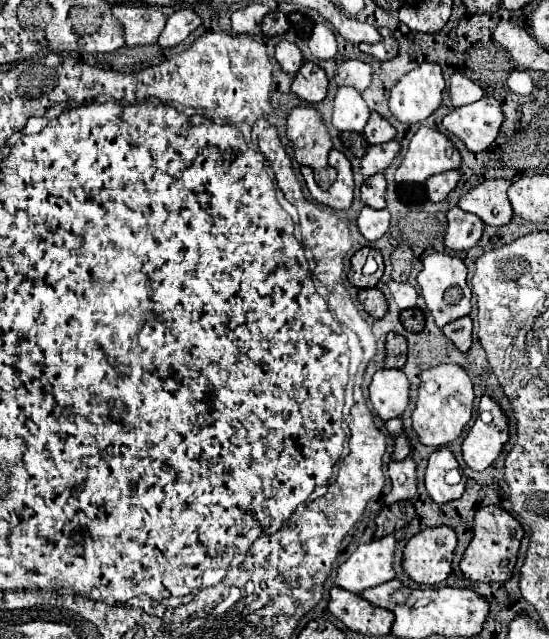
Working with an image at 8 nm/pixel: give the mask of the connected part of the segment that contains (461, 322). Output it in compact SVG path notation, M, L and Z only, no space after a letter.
M463 316L463 318L443 326L443 332L461 352L467 352L469 346L471 346L471 328L473 328L471 326L471 318Z

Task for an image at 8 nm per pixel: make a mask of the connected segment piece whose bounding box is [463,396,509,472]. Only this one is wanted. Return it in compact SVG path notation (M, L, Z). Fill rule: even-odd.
M489 396L481 398L479 410L491 412L493 420L489 424L483 424L477 418L473 428L469 430L467 438L463 440L463 460L471 470L477 470L477 472L485 470L487 466L491 466L495 462L503 444L509 438L507 418Z

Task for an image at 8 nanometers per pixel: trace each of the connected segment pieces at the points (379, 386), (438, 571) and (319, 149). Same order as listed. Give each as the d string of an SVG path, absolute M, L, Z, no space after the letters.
M377 370L369 386L369 400L383 422L397 418L409 404L409 380L401 370Z
M449 526L425 528L415 534L403 548L403 570L417 582L435 586L451 572L457 536Z
M313 106L293 108L287 116L285 130L299 164L309 166L314 171L329 166L327 154L331 150L331 138L321 114Z

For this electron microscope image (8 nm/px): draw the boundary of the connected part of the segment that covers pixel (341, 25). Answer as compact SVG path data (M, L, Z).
M329 2L329 22L333 24L333 28L351 44L361 44L361 42L369 42L369 44L375 44L379 42L381 34L365 24L365 22L359 22L355 18L349 18L345 16L339 8L335 8L331 2Z

